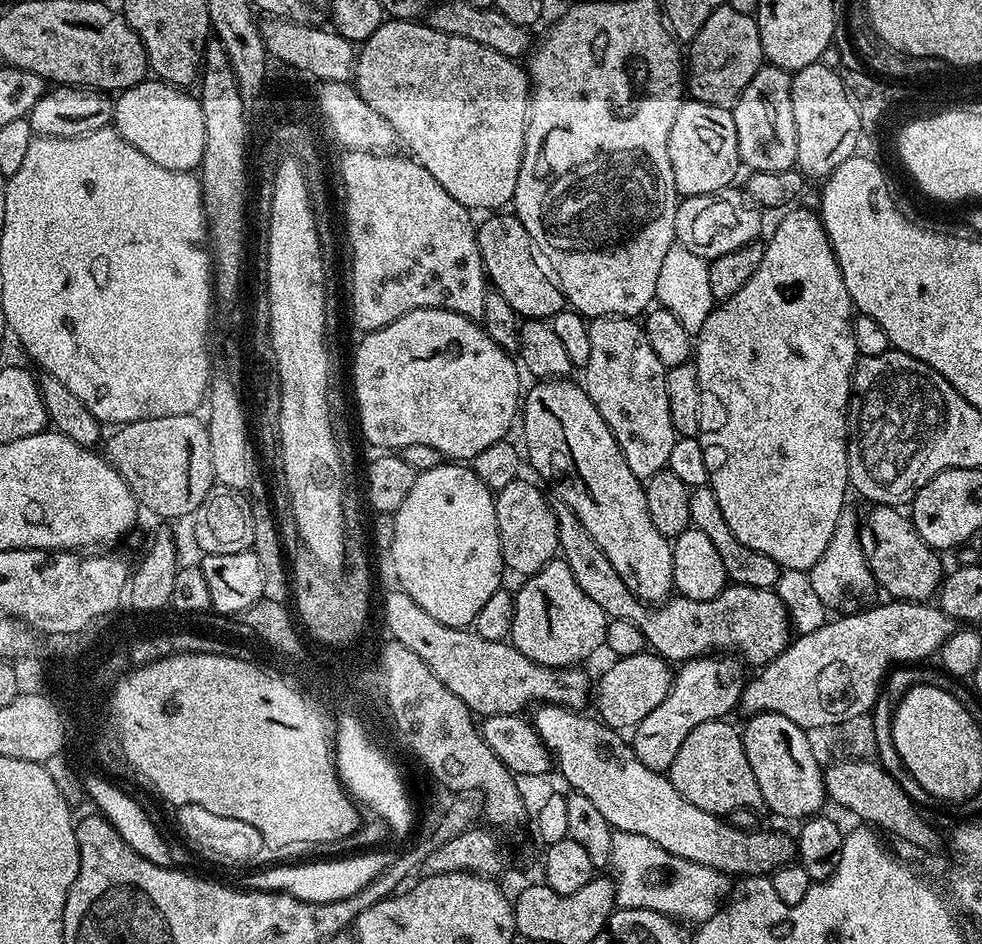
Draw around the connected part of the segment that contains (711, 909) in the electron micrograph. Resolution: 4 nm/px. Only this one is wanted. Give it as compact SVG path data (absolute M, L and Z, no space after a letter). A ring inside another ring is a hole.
M613 831L610 868L616 871L617 908L654 910L663 916L671 916L673 920L692 923L692 926L709 920L727 901L733 886L729 873L678 858L678 854L662 850L662 846L650 842L650 838L629 832Z

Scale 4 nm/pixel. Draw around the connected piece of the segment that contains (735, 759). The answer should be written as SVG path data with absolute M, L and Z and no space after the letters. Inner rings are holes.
M727 719L707 720L702 726L694 726L686 734L686 742L678 746L674 762L668 767L667 778L686 802L698 806L721 818L739 808L761 807L758 778L750 770L750 758L746 758L744 737ZM759 806L759 807L758 807Z

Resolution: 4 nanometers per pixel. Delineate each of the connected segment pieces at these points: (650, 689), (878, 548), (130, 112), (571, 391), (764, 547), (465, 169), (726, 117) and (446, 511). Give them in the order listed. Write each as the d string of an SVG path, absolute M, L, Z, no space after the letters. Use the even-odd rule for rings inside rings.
M651 650L621 656L611 662L613 664L601 674L600 681L597 684L595 681L594 704L596 700L599 719L609 728L632 730L642 722L642 718L646 718L646 714L650 714L650 710L662 706L662 698L666 698L672 689L674 668L664 657Z
M872 506L869 509L868 524L866 520L860 525L860 545L868 557L873 581L898 601L931 601L937 595L942 579L937 549L922 542L911 519L905 513L903 516L899 507Z
M145 78L142 83L123 89L115 97L112 119L116 133L127 144L134 146L134 150L142 150L142 154L146 154L150 162L158 162L158 166L175 172L192 172L199 169L206 146L206 122L202 122L202 106L199 99L193 93L191 96L183 87L165 84L163 80L155 78Z
M565 378L562 380L542 380L533 383L533 388L527 389L526 395L522 400L522 420L524 416L524 444L523 451L526 453L526 460L532 463L532 468L557 492L559 503L564 504L570 510L574 510L574 514L578 514L578 522L582 522L582 526L586 526L586 534L590 534L590 538L594 538L594 542L598 542L598 546L602 550L602 554L606 554L606 558L610 558L610 566L614 566L614 570L618 570L618 578L622 578L622 582L626 582L626 586L630 586L630 590L645 602L663 602L669 599L670 593L673 591L672 586L672 545L669 537L658 534L654 522L650 522L650 510L646 510L646 494L644 493L644 485L642 481L633 474L630 466L626 466L626 458L622 458L622 450L618 446L618 442L614 438L614 434L610 434L610 426L606 426L606 422L602 418L602 414L598 414L598 410L594 406L594 402L590 402L590 398L586 394L586 390L579 383L575 384L575 379Z
M796 208L793 212L788 212L776 224L776 229L772 232L772 237L766 240L764 244L764 253L762 254L762 262L758 262L758 270L754 270L754 278L750 278L750 282L746 282L746 286L742 286L742 290L738 290L738 294L734 294L730 298L719 301L713 307L712 313L709 314L702 322L698 335L694 340L694 363L698 370L698 382L700 383L701 393L705 397L708 396L714 403L720 407L720 425L717 428L701 431L698 439L702 446L702 454L706 454L706 470L708 471L708 484L714 490L714 498L718 498L718 506L722 506L722 515L726 517L726 526L730 526L730 530L734 534L734 538L738 538L738 542L742 542L746 546L750 546L750 550L758 550L762 554L766 554L770 558L774 558L774 562L778 562L781 569L792 572L807 573L808 569L814 566L814 562L818 562L818 558L822 558L822 554L826 554L826 546L830 546L830 537L834 534L834 526L838 526L838 518L846 511L844 504L844 491L849 491L848 483L848 400L852 396L852 372L856 369L856 361L858 353L856 343L854 342L854 334L852 333L852 322L854 319L854 305L850 294L846 290L846 282L842 278L842 270L836 261L836 255L832 249L832 243L828 240L828 235L824 229L819 215L815 211L812 212L808 208Z
M395 18L385 19L378 30L374 30L374 34L370 34L368 40L363 41L362 47L359 49L356 58L356 71L354 73L354 87L356 93L366 102L366 106L370 106L370 110L376 110L378 114L382 114L382 118L386 118L386 122L390 124L394 130L397 141L402 145L405 144L409 148L411 159L422 165L426 170L430 170L430 174L434 174L434 179L438 181L438 186L442 186L442 190L446 190L446 194L450 194L450 198L454 198L459 204L469 210L477 210L476 208L492 208L488 210L500 210L505 206L511 205L512 195L514 194L514 186L518 186L518 170L522 166L522 150L524 149L524 131L528 125L528 105L530 103L530 81L527 71L523 67L520 68L515 59L498 54L498 50L490 50L486 46L478 46L478 42L470 42L470 38L458 38L457 36L447 36L444 32L439 32L428 27L427 23L417 22L416 20L398 20Z
M685 99L678 106L678 114L674 117L674 126L670 126L670 170L674 170L674 186L681 197L698 194L714 194L733 187L736 175L742 172L740 155L738 154L738 134L734 130L734 118L728 108L719 108L706 102Z
M442 462L434 470L417 475L414 490L406 494L406 502L402 502L394 515L396 525L390 555L396 580L400 583L397 585L414 598L430 618L451 628L467 629L475 621L478 610L490 599L490 594L501 591L500 579L506 575L492 489L472 473L471 467L460 462Z

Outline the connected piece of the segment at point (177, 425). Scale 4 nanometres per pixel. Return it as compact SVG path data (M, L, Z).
M199 415L152 416L148 420L135 420L121 424L108 440L106 459L130 486L137 505L156 516L191 517L196 507L206 499L214 487L214 462L210 462L210 434L207 423Z

